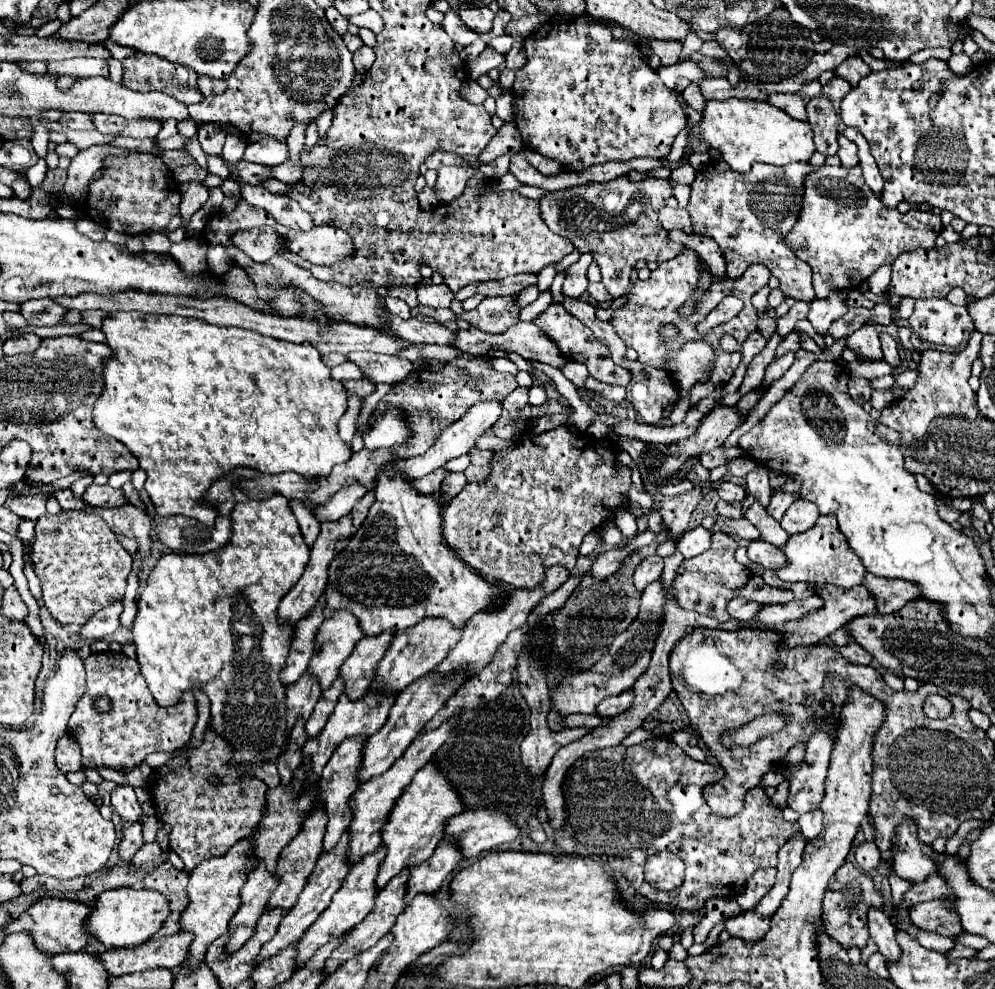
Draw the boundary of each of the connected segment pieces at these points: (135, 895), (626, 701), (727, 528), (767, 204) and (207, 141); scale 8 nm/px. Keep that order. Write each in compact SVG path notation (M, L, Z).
M122 886L116 890L106 890L98 896L92 914L86 920L86 932L102 942L106 948L134 948L138 944L148 942L152 936L158 934L162 922L170 914L168 900L156 892L146 888L130 888Z
M628 690L628 692L622 692L622 694L618 694L618 696L610 696L610 698L606 698L606 700L602 700L600 704L598 704L598 708L596 708L596 714L600 716L600 718L614 718L614 716L618 716L618 714L622 714L624 710L628 710L628 706L632 704L632 692Z
M718 516L718 528L722 532L726 532L728 536L740 538L740 540L754 540L760 536L760 532L750 524L748 518L738 518L738 520L730 520L730 518L722 518Z
M712 160L696 174L688 204L692 226L694 232L706 234L716 240L718 248L724 254L726 274L730 278L742 276L746 266L760 262L768 266L770 272L780 280L780 290L786 296L804 302L814 300L810 266L798 260L798 256L788 246L784 246L784 234L794 226L800 210L804 176L812 170L814 166L810 164L754 164L750 172L740 174L734 172L724 160Z
M206 122L206 124L200 124L198 128L198 140L206 154L220 154L224 146L224 138L226 138L226 132L218 124Z

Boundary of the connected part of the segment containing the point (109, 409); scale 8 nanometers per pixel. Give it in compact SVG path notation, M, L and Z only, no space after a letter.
M132 312L110 314L108 318L102 320L102 332L106 336L106 344L112 348L112 356L102 362L102 366L104 366L104 388L102 388L102 396L98 396L98 404L94 404L92 418L94 418L94 424L100 432L120 440L122 444L126 444L130 448L130 452L138 458L140 468L148 476L146 484L144 484L144 490L150 494L150 500L156 508L158 518L182 514L182 516L190 516L190 518L196 518L196 520L212 526L214 518L218 514L216 514L214 508L204 504L202 496L212 486L212 482L216 478L224 476L230 468L236 468L236 466L252 466L252 468L256 468L260 472L266 472L266 474L298 472L306 478L314 478L314 476L328 476L334 464L340 464L340 462L348 460L350 454L352 454L352 450L338 436L338 420L346 412L348 394L346 394L342 382L332 380L330 368L326 364L322 364L320 352L310 342L294 344L294 342L262 336L262 334L252 332L252 330L214 326L214 324L194 320L194 318L154 316L154 314L144 318L144 316L136 316Z

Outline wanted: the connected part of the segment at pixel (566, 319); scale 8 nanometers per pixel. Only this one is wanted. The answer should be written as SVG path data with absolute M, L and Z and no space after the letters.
M551 304L538 318L534 318L534 324L542 330L542 334L550 336L550 340L554 340L554 344L558 344L558 348L564 356L584 362L588 366L588 372L594 378L608 382L608 384L616 384L616 386L628 386L628 382L632 380L632 372L628 368L616 366L610 358L608 348L600 340L596 340L594 334L580 320L576 320L568 310L564 310L563 304Z

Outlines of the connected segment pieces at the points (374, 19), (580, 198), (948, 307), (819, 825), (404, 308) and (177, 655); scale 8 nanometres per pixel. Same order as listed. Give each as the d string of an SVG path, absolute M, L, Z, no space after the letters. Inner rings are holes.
M366 10L366 12L362 12L362 14L350 16L348 20L350 20L350 24L370 28L370 30L372 30L372 32L376 32L376 34L382 30L382 18L380 18L380 14L378 14L378 12L374 12L374 10Z
M626 176L604 184L576 186L572 190L556 190L540 200L542 218L548 228L572 240L580 252L594 252L594 260L602 268L602 284L616 298L626 296L630 272L636 260L664 262L682 252L682 244L668 240L666 230L658 224L658 210L672 196L672 186L662 178L646 178L630 182Z
M946 298L916 300L908 326L920 340L948 348L960 346L974 332L968 308L954 306Z
M812 810L804 816L800 816L798 820L802 834L806 836L806 840L814 840L816 836L820 836L820 832L824 830L824 822L822 822L822 812L820 810Z
M386 298L386 308L392 312L392 314L396 314L396 316L400 316L402 320L408 320L410 318L410 308L408 308L408 304L404 302L404 300L400 300L400 298Z
M232 486L232 494L236 498L236 504L234 504L234 510L230 514L230 520L232 520L232 530L230 530L230 538L224 546L212 550L212 552L206 552L204 556L188 556L188 554L178 554L178 552L168 552L164 554L154 570L150 572L148 576L148 584L146 588L142 590L140 598L138 598L138 616L134 620L134 626L132 626L132 634L134 634L134 644L136 644L136 654L138 654L138 664L140 664L140 670L142 670L142 676L146 678L148 682L148 688L152 692L152 696L156 698L156 702L160 706L172 706L180 692L192 688L192 686L202 686L202 684L208 684L208 696L210 696L210 712L212 712L212 726L214 730L224 736L234 748L236 748L236 758L234 760L262 760L262 762L276 762L276 758L282 754L284 750L284 740L286 740L286 704L284 704L284 686L280 684L278 680L278 672L282 670L284 662L286 662L286 656L288 656L288 646L290 646L290 640L292 640L292 628L284 628L278 624L278 618L276 618L276 608L282 600L282 596L298 582L298 578L302 576L304 568L306 568L306 560L310 558L310 548L304 544L302 540L302 534L300 534L300 528L298 528L298 522L296 522L296 516L292 514L290 510L290 504L288 500L282 496L282 494L272 494L270 498L262 500L262 502L256 502L256 500L250 500L244 490L240 486Z

